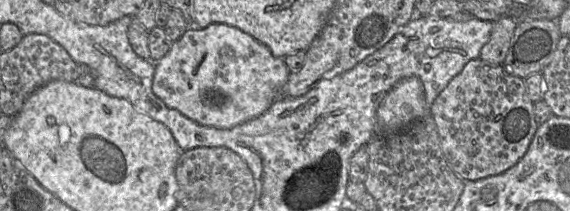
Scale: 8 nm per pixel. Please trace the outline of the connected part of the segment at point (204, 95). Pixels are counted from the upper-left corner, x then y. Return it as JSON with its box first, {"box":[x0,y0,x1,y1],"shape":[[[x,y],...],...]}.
{"box":[153,23,290,129],"shape":[[[222,23],[205,28],[190,26],[175,42],[169,52],[155,63],[153,93],[168,107],[178,110],[195,122],[228,129],[254,119],[267,111],[280,97],[290,71],[284,59],[274,57],[271,51],[251,35]]]}

